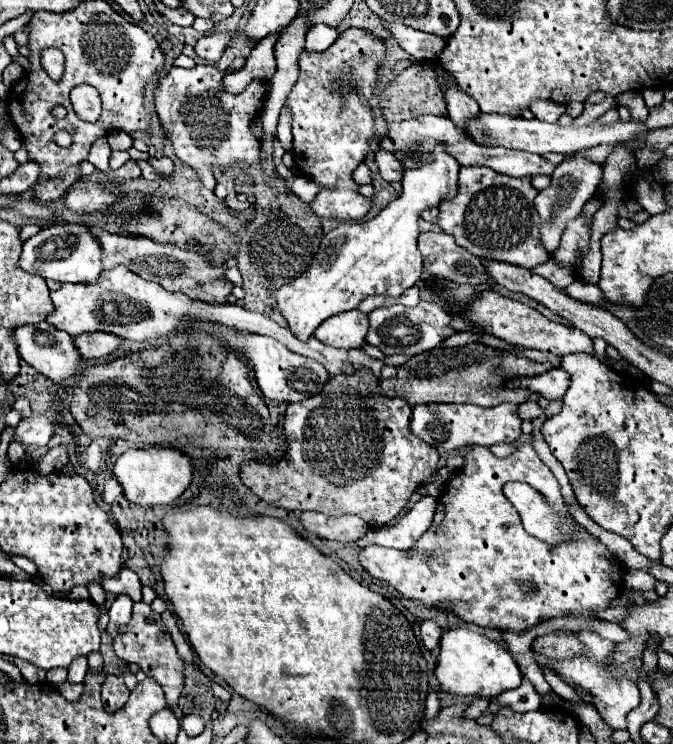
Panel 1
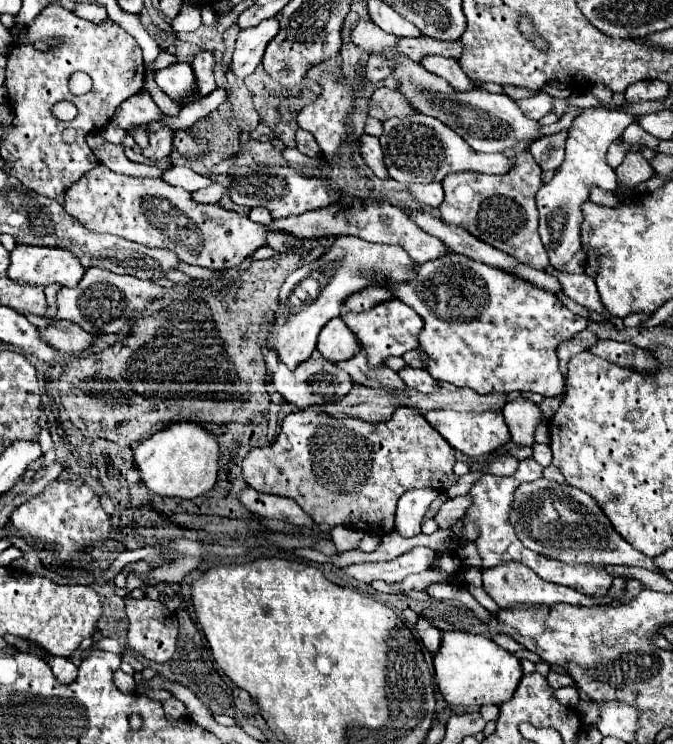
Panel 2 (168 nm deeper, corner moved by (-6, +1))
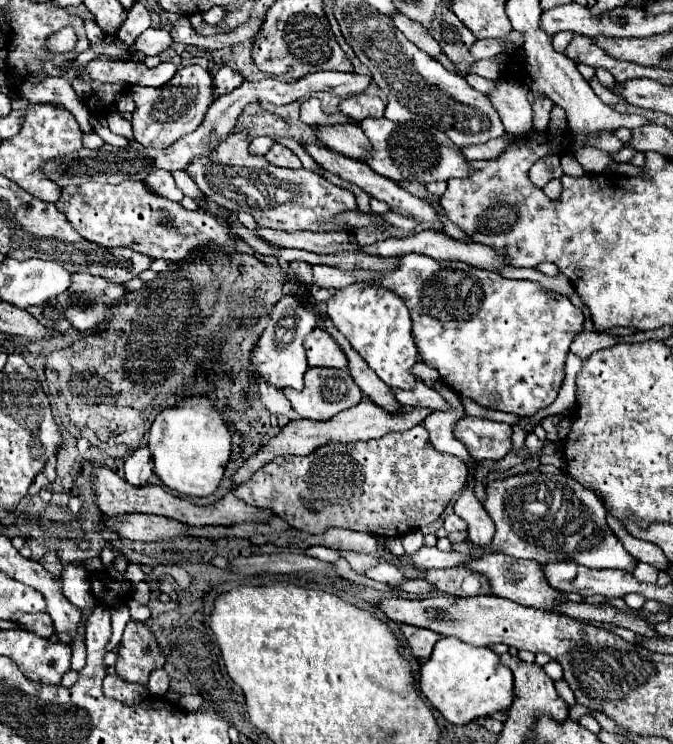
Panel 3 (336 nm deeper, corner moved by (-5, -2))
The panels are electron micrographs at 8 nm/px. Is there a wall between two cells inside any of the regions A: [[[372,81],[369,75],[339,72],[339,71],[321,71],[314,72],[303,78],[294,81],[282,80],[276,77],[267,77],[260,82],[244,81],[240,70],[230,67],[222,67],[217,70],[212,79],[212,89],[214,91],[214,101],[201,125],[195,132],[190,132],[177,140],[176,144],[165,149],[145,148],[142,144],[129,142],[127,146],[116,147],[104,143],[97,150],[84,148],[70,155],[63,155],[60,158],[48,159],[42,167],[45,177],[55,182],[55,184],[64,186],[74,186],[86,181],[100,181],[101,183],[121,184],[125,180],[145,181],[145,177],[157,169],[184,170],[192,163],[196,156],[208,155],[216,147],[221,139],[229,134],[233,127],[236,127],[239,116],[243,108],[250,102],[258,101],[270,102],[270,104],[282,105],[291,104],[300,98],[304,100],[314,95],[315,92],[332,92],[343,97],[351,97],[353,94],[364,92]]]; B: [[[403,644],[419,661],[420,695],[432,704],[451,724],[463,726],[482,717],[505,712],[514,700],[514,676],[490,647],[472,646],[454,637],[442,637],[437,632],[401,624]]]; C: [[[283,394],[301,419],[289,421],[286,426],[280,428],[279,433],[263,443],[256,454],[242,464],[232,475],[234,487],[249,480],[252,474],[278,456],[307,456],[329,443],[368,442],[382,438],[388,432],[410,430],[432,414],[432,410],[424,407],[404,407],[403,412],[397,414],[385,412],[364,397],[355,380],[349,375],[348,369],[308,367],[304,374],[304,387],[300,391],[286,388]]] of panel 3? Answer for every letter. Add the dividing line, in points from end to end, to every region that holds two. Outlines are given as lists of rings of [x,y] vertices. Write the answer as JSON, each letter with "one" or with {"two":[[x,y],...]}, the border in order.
{"A":{"two":[[243,80],[229,93],[224,93],[214,99]]},"B":{"two":[[442,637],[433,646],[432,652],[421,662]]},"C":{"two":[[364,397],[356,404],[339,411],[328,419],[322,421],[307,418],[301,419]]}}

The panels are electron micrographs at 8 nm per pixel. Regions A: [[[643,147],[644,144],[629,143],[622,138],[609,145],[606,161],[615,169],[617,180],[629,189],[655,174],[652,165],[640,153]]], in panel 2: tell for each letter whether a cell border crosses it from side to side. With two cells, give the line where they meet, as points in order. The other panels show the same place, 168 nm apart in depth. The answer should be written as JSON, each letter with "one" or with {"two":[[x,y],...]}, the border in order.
{"A":{"two":[[639,152],[631,150],[615,170]]}}

